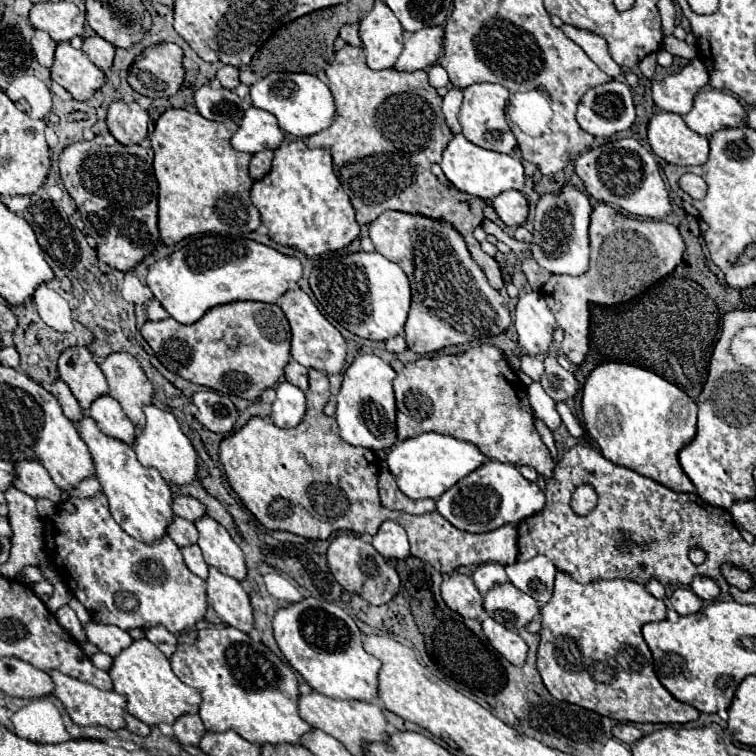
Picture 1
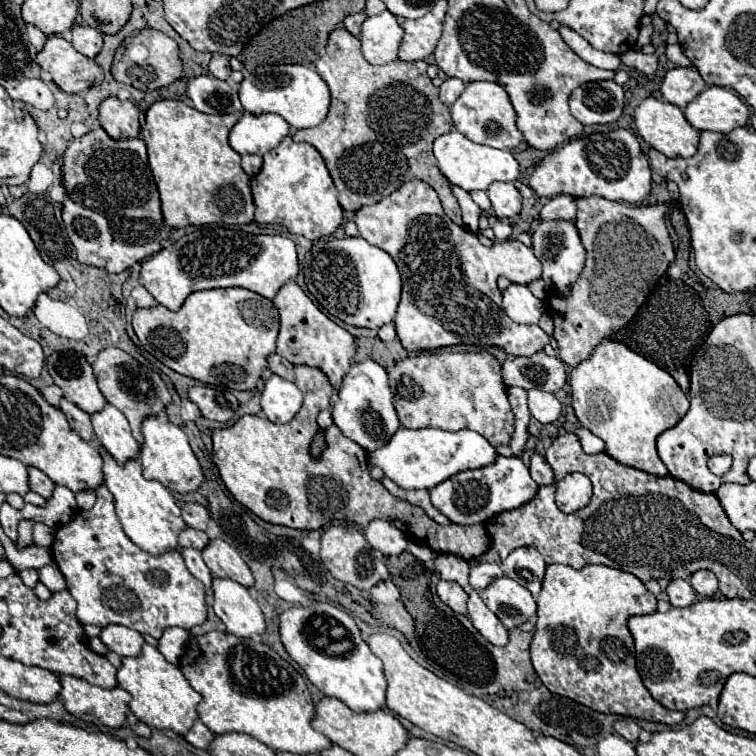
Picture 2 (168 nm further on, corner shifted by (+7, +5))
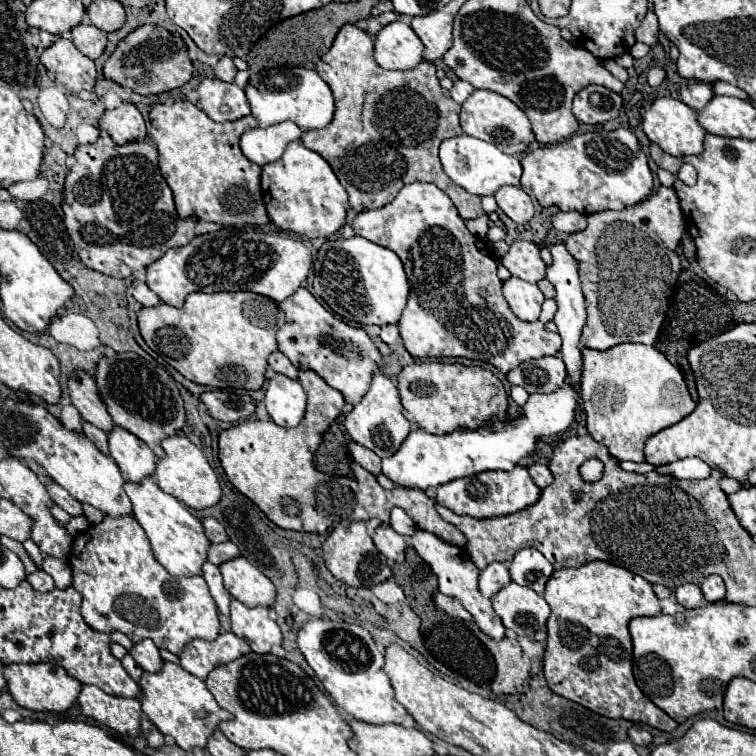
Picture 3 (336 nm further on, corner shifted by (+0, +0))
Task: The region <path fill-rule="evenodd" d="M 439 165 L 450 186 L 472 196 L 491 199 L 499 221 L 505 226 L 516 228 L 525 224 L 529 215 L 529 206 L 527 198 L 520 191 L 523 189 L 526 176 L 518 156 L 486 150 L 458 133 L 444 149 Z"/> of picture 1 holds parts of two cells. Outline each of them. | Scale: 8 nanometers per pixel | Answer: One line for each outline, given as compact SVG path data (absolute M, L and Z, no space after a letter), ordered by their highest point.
M461 133L452 137L442 153L439 165L450 186L483 199L495 199L495 196L508 190L521 191L525 184L524 166L518 156L501 154L476 146Z
M508 190L491 199L496 214L505 226L516 228L525 224L529 215L529 206L525 196L517 190Z

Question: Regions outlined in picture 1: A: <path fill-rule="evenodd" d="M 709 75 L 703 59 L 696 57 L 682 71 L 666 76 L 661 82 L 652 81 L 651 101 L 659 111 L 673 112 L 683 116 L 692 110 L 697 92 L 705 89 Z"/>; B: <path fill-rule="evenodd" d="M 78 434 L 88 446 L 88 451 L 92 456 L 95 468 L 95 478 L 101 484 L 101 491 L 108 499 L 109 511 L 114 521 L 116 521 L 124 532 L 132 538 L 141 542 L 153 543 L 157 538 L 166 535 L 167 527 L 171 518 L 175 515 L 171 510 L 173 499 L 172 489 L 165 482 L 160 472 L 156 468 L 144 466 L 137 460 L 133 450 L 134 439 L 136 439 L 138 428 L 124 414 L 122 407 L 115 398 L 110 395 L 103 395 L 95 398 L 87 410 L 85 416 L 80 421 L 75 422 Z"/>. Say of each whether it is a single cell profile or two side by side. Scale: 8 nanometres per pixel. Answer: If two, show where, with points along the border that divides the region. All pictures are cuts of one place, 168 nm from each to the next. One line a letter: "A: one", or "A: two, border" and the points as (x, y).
A: one
B: two, border (86, 413), (105, 433), (132, 445)

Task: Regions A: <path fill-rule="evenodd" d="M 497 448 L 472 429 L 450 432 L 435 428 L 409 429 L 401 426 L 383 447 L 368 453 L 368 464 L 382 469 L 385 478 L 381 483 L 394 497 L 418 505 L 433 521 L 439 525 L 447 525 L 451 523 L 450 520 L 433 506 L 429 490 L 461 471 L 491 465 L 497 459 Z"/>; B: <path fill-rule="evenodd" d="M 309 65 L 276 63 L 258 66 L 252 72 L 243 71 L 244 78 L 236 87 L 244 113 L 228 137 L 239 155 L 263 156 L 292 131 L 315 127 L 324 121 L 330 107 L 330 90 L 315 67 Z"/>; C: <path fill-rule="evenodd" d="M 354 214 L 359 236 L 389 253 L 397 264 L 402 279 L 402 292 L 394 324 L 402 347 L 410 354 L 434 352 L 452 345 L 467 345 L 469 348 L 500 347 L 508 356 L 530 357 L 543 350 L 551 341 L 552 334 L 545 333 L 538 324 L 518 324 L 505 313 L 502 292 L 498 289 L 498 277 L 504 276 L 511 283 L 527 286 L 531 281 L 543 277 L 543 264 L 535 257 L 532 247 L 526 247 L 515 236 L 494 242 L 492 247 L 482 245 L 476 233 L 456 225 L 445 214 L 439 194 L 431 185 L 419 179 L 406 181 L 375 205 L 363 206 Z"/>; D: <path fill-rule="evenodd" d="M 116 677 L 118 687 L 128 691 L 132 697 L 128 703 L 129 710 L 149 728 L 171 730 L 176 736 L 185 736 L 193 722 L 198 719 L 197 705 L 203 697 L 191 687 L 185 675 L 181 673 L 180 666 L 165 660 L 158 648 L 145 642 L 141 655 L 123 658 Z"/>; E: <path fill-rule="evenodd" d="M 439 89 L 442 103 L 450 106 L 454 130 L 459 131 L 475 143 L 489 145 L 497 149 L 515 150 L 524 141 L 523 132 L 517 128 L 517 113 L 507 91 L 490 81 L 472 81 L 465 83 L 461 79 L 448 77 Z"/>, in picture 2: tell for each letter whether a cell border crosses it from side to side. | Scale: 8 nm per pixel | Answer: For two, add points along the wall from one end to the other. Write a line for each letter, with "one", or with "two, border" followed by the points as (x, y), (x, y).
A: two, border (385, 476), (391, 478), (403, 488), (425, 488), (428, 490)
B: two, border (244, 112), (247, 111), (253, 114), (273, 112), (278, 114), (293, 130)
C: one
D: one
E: two, border (465, 83), (458, 97), (449, 105)

